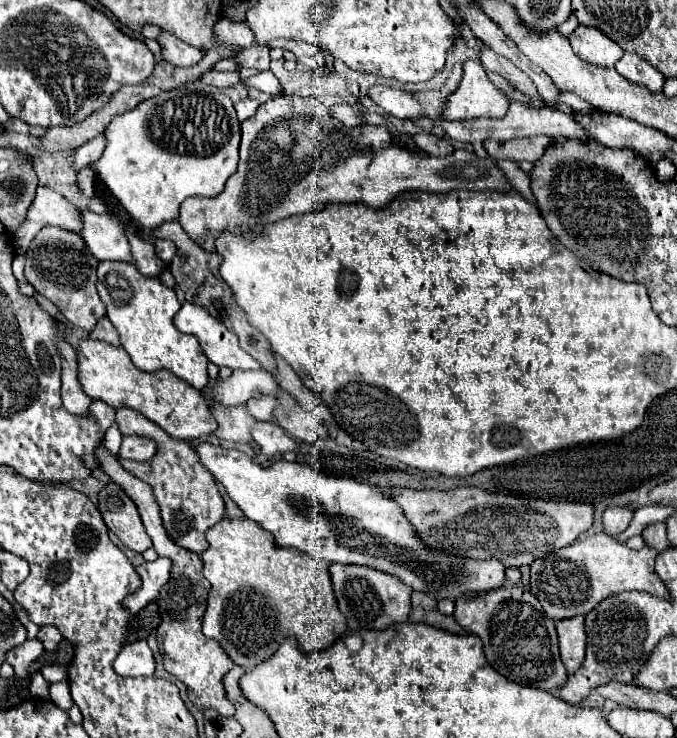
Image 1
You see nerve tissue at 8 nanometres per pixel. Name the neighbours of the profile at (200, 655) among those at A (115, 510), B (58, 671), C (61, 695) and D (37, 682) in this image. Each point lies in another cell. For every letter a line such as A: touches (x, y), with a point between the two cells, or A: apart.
A: touches (137, 510)
B: apart
C: apart
D: apart

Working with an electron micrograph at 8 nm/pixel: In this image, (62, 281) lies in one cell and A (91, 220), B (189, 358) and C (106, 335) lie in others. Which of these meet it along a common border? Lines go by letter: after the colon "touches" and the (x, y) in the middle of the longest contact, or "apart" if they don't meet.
A: touches (88, 248)
B: touches (97, 290)
C: touches (97, 322)

